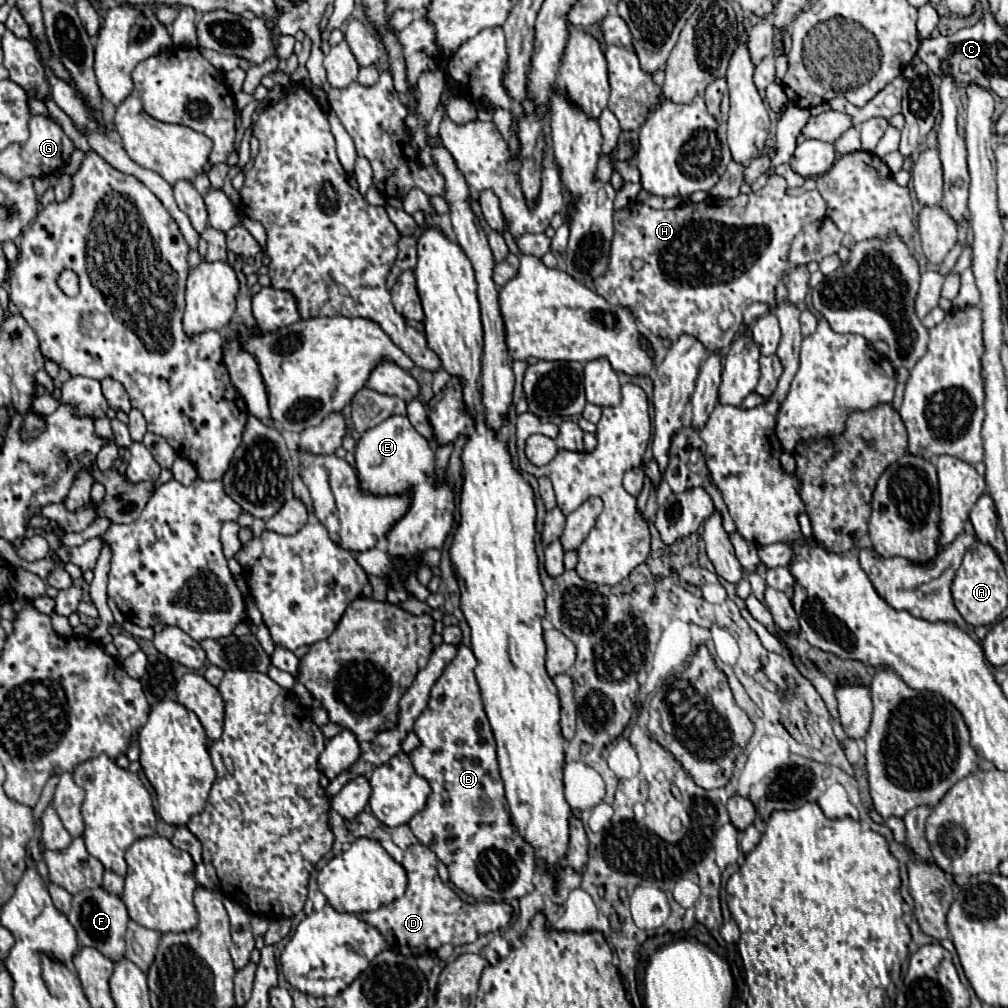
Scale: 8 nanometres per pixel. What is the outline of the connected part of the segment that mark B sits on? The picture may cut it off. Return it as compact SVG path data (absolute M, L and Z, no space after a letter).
M460 645L452 663L444 669L438 681L432 685L430 699L422 715L414 723L414 733L420 739L420 747L410 753L414 769L428 783L432 793L428 795L426 807L410 819L410 829L416 839L434 851L438 859L448 867L450 881L470 897L486 897L496 903L520 899L526 893L534 891L534 873L538 869L536 849L524 841L512 823L510 809L504 797L504 783L500 779L498 761L496 761L496 743L486 719L480 689L474 677L476 657L470 647Z

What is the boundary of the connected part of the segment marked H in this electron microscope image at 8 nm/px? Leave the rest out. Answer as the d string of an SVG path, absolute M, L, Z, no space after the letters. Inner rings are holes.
M770 175L764 189L748 195L742 193L734 199L718 201L710 197L702 203L688 203L668 211L658 211L644 203L630 203L622 211L614 213L614 239L608 269L604 275L594 279L596 293L610 303L630 307L640 325L660 339L674 341L682 333L690 333L698 337L708 351L728 349L742 325L746 307L756 301L766 301L774 307L774 287L786 273L786 255L798 229L808 221L826 217L828 205L816 189L800 195L788 195L786 191L786 179L782 175ZM632 259L642 259L644 269L634 271ZM722 311L730 311L734 315L734 325L728 331L722 331L718 325L718 315Z

